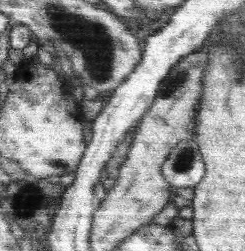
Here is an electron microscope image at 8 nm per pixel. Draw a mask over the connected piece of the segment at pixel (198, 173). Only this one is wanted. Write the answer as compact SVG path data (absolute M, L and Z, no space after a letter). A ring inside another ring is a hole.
M195 138L183 140L173 148L163 167L164 177L175 188L195 188L207 174Z

